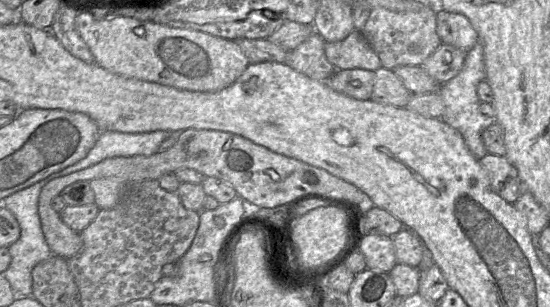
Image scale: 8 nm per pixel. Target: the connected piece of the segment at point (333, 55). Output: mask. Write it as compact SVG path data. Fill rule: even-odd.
M357 30L344 40L326 43L325 55L336 70L364 69L374 72L381 67L378 55Z

